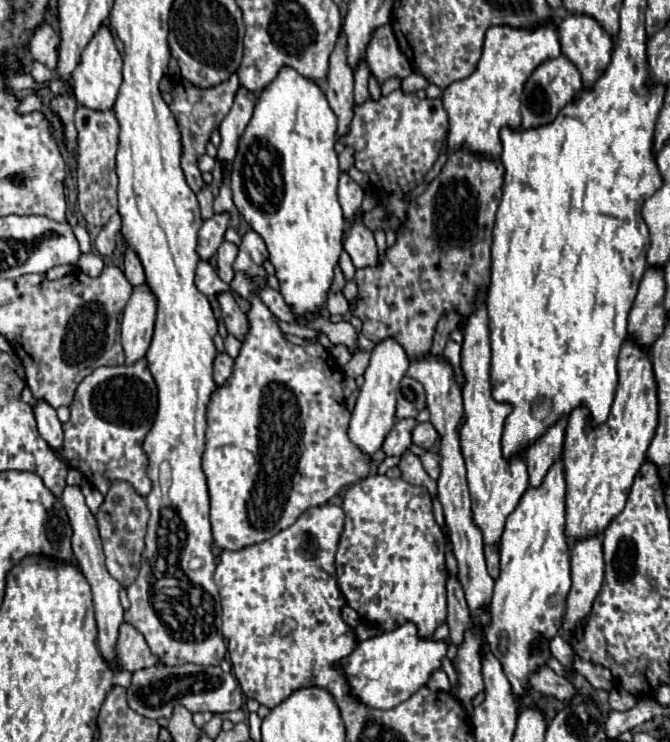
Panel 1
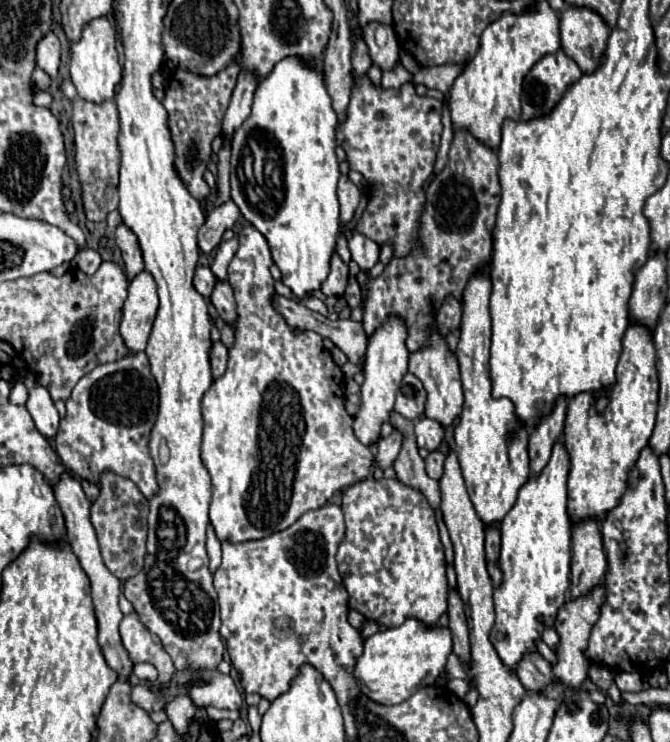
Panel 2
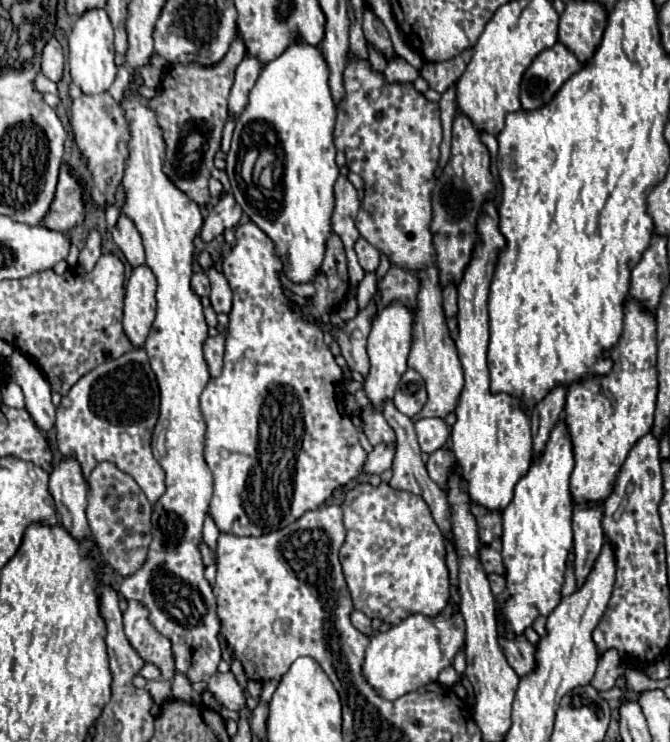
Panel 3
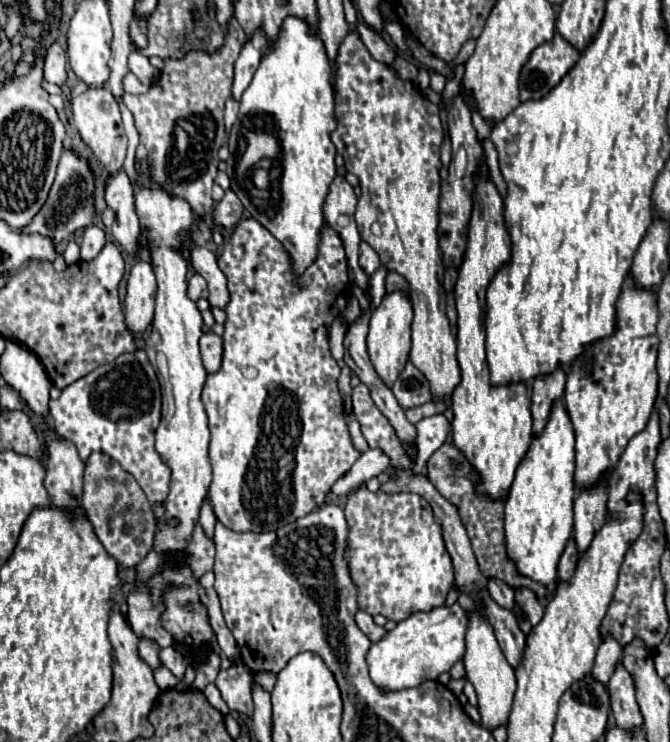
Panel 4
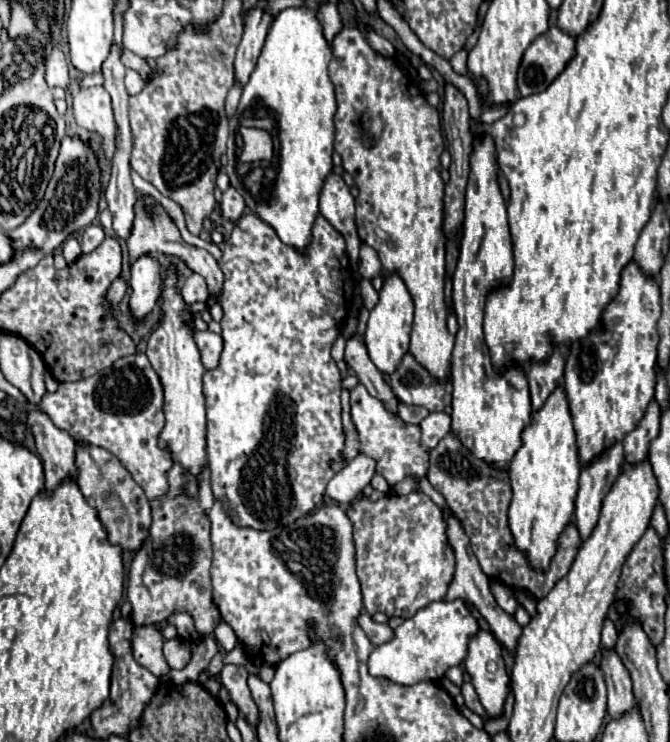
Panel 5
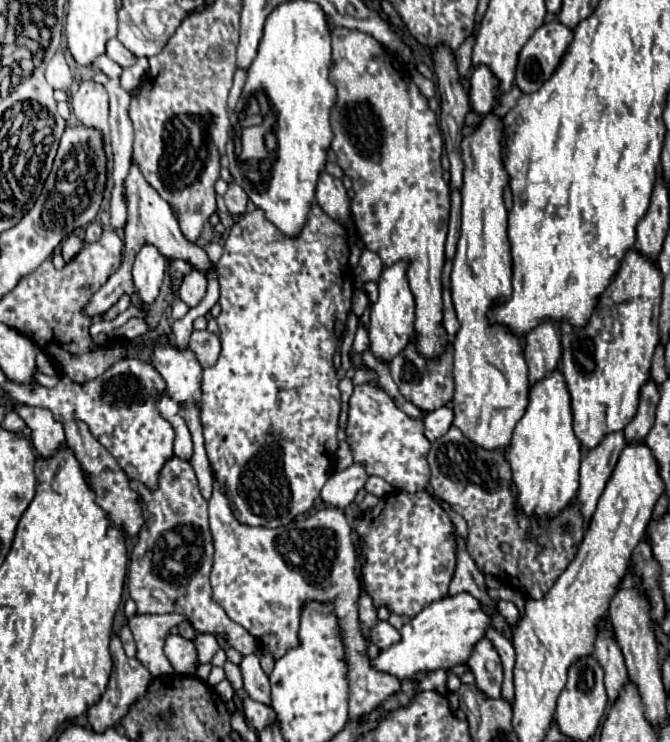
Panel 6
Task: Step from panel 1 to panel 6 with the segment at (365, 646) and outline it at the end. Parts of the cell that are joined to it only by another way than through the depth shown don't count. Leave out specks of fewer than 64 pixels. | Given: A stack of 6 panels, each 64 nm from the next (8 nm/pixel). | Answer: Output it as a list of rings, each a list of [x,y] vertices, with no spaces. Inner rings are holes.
[[[466,592],[456,596],[444,596],[442,600],[428,604],[408,624],[404,624],[400,628],[400,642],[392,644],[386,650],[380,650],[376,660],[372,660],[372,668],[392,674],[398,680],[414,680],[414,676],[420,672],[436,672],[440,668],[448,670],[456,664],[466,664],[474,644],[484,638],[488,626],[490,618],[476,598]]]

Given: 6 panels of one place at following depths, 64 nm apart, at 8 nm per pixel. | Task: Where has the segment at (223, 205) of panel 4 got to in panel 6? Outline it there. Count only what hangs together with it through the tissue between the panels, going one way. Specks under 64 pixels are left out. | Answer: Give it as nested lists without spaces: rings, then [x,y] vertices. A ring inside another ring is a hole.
[[[232,182],[232,184],[228,186],[226,194],[224,194],[224,204],[226,204],[226,208],[228,208],[228,212],[230,212],[232,216],[244,214],[246,204],[248,204],[248,196],[246,196],[246,192],[244,192],[238,184]]]

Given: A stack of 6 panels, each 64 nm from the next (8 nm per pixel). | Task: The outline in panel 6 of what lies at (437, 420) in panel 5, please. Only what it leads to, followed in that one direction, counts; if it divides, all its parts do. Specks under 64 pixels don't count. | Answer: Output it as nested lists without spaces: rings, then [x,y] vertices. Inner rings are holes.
[[[446,406],[444,408],[438,408],[434,412],[428,412],[424,416],[424,436],[430,442],[434,442],[436,438],[444,436],[448,432],[448,428],[452,426],[452,418],[454,418],[454,414]]]

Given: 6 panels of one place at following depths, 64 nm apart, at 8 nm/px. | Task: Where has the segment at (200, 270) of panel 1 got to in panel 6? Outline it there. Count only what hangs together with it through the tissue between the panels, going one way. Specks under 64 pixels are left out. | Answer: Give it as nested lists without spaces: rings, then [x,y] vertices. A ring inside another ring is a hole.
[[[192,270],[192,272],[184,278],[178,296],[180,296],[180,300],[182,300],[184,304],[188,304],[188,306],[198,306],[200,300],[206,296],[206,276],[204,276],[202,272]]]

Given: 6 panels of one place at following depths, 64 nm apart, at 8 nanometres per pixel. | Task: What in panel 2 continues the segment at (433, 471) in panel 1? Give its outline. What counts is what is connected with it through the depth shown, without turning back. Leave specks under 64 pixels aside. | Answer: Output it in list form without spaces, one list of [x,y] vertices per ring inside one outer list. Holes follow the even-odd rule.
[[[434,450],[434,452],[430,452],[428,456],[426,456],[426,472],[428,472],[428,476],[430,478],[434,478],[434,480],[440,480],[440,476],[442,476],[442,466],[444,466],[444,452],[440,452],[440,450]]]

